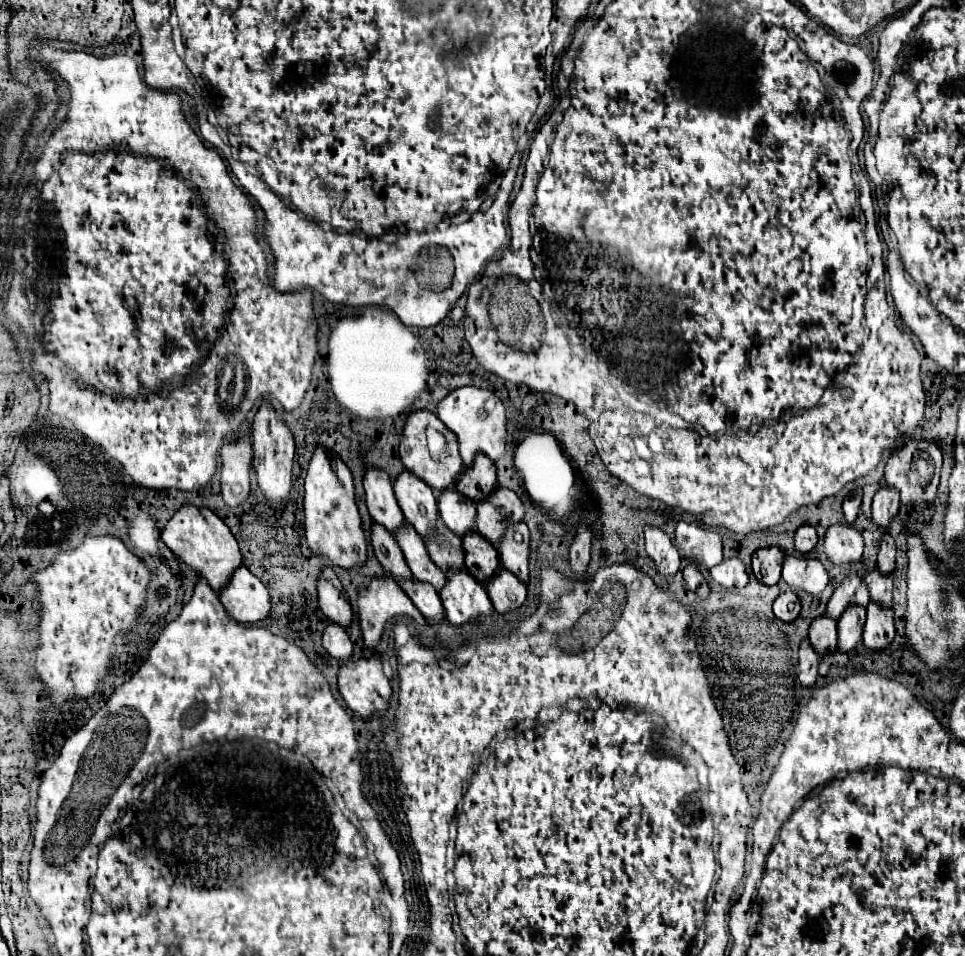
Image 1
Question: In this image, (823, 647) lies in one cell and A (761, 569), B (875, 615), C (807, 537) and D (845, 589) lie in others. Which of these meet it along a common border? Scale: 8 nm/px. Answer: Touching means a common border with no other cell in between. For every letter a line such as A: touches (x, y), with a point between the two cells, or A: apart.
A: apart
B: apart
C: apart
D: touches (830, 617)

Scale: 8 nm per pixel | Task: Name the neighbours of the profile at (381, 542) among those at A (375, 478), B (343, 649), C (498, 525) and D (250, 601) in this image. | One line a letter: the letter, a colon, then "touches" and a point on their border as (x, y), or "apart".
A: touches (383, 526)
B: apart
C: apart
D: apart

